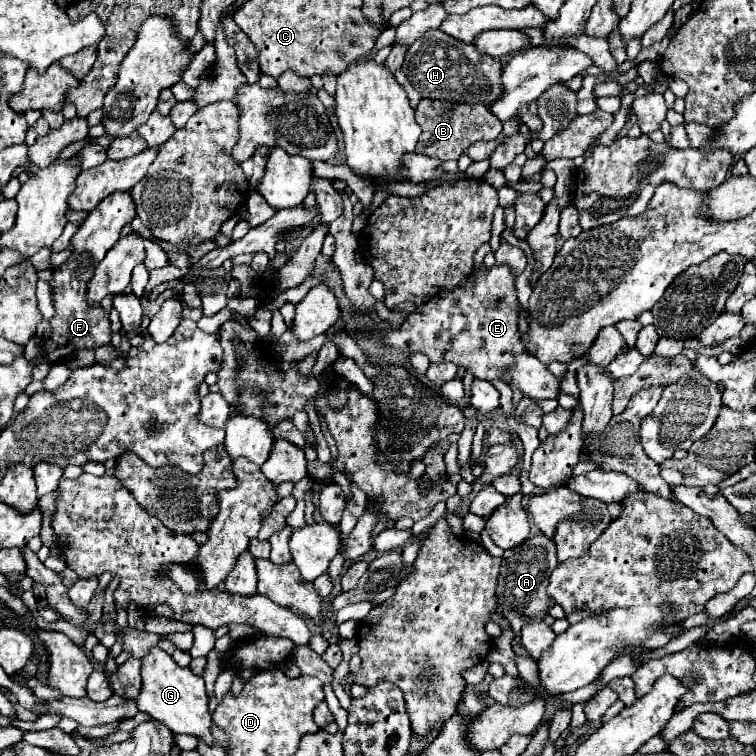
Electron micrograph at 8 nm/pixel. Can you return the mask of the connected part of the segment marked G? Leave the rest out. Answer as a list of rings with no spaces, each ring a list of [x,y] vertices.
[[[151,648],[141,658],[141,678],[143,686],[137,696],[137,708],[147,712],[153,720],[167,724],[175,734],[191,734],[201,738],[205,744],[213,744],[211,736],[211,714],[209,714],[209,698],[205,694],[205,684],[201,676],[195,676],[189,668],[181,668],[163,652],[161,648]]]

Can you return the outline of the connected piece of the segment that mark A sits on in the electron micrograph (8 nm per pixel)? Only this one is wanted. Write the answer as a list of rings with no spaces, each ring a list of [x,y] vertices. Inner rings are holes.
[[[543,534],[531,536],[523,544],[505,550],[501,574],[499,574],[499,582],[497,582],[497,602],[499,602],[501,614],[509,620],[509,624],[513,628],[517,644],[521,644],[519,630],[523,628],[523,624],[543,622],[549,608],[555,604],[555,600],[551,600],[551,596],[547,596],[547,584],[549,584],[551,572],[557,566],[559,566],[559,562],[555,556],[555,544],[553,544],[553,540],[549,540]]]

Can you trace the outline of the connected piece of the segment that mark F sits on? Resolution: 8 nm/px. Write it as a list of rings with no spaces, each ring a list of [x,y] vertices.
[[[81,262],[63,264],[63,266],[55,268],[55,272],[53,272],[51,288],[53,288],[53,306],[55,306],[57,314],[51,318],[53,336],[43,342],[39,360],[59,362],[59,360],[65,360],[75,350],[97,348],[97,346],[107,344],[111,340],[111,322],[109,322],[109,316],[103,312],[103,308],[99,304],[91,306],[87,302],[87,296],[85,296],[87,282],[93,276],[93,268],[87,266],[85,270],[79,270],[79,266],[81,266]]]

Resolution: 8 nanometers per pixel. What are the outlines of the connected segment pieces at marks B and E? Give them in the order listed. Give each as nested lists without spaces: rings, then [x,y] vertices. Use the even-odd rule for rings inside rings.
[[[423,98],[415,108],[417,124],[421,126],[421,138],[417,144],[417,152],[427,156],[437,156],[439,160],[457,160],[467,146],[477,140],[493,140],[501,134],[503,124],[495,120],[491,110],[483,104],[461,104],[449,100],[429,100]]]
[[[495,264],[489,270],[485,266],[479,266],[473,268],[467,280],[463,280],[463,288],[455,288],[455,292],[443,292],[443,296],[427,300],[423,308],[417,308],[413,314],[405,314],[401,326],[393,328],[391,322],[381,320],[377,328],[361,328],[347,334],[355,336],[357,342],[367,340],[375,346],[381,346],[393,356],[403,356],[405,360],[421,352],[429,356],[433,364],[453,362],[455,366],[465,368],[475,378],[487,382],[509,376],[511,382],[507,384],[521,390],[521,394],[529,398],[557,398],[559,380],[547,370],[541,360],[525,352],[521,344],[515,280],[517,274],[507,264]],[[361,332],[367,332],[365,338],[361,338]]]

